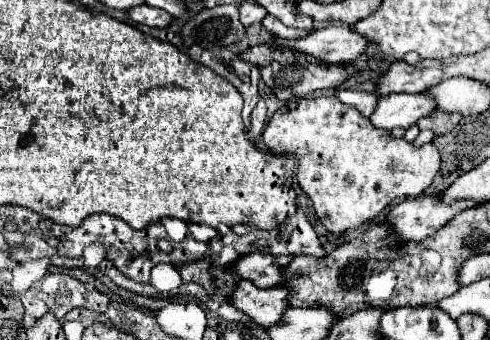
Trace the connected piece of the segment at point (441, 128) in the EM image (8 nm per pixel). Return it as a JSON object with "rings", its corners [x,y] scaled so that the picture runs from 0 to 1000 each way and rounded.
{"rings":[[[884,332],[884,338],[851,356],[851,374],[859,385],[880,379],[888,397],[912,397],[937,356],[941,356],[941,338],[933,338],[933,332],[924,332],[924,338],[920,332]]]}

